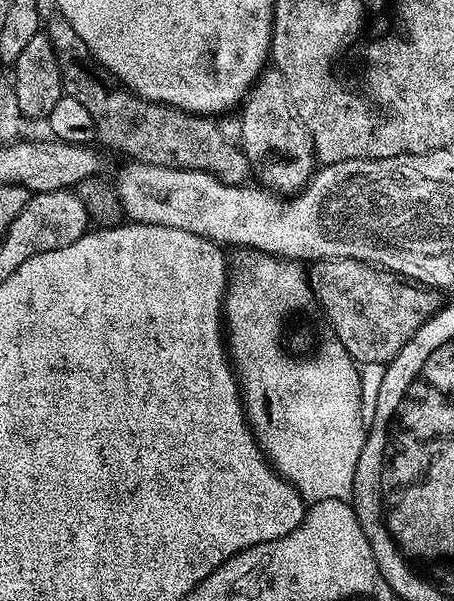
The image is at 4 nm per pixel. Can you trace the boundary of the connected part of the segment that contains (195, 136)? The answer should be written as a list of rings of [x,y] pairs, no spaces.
[[[53,16],[49,22],[47,19],[46,33],[52,59],[60,73],[63,93],[74,96],[74,100],[78,100],[78,104],[83,104],[86,112],[90,112],[99,145],[109,146],[134,162],[206,172],[231,186],[242,186],[249,181],[250,167],[243,149],[235,141],[228,142],[227,136],[212,123],[215,121],[211,117],[187,114],[185,110],[175,110],[173,106],[137,98],[97,62],[86,48],[82,36],[70,28],[66,19],[59,16]]]

